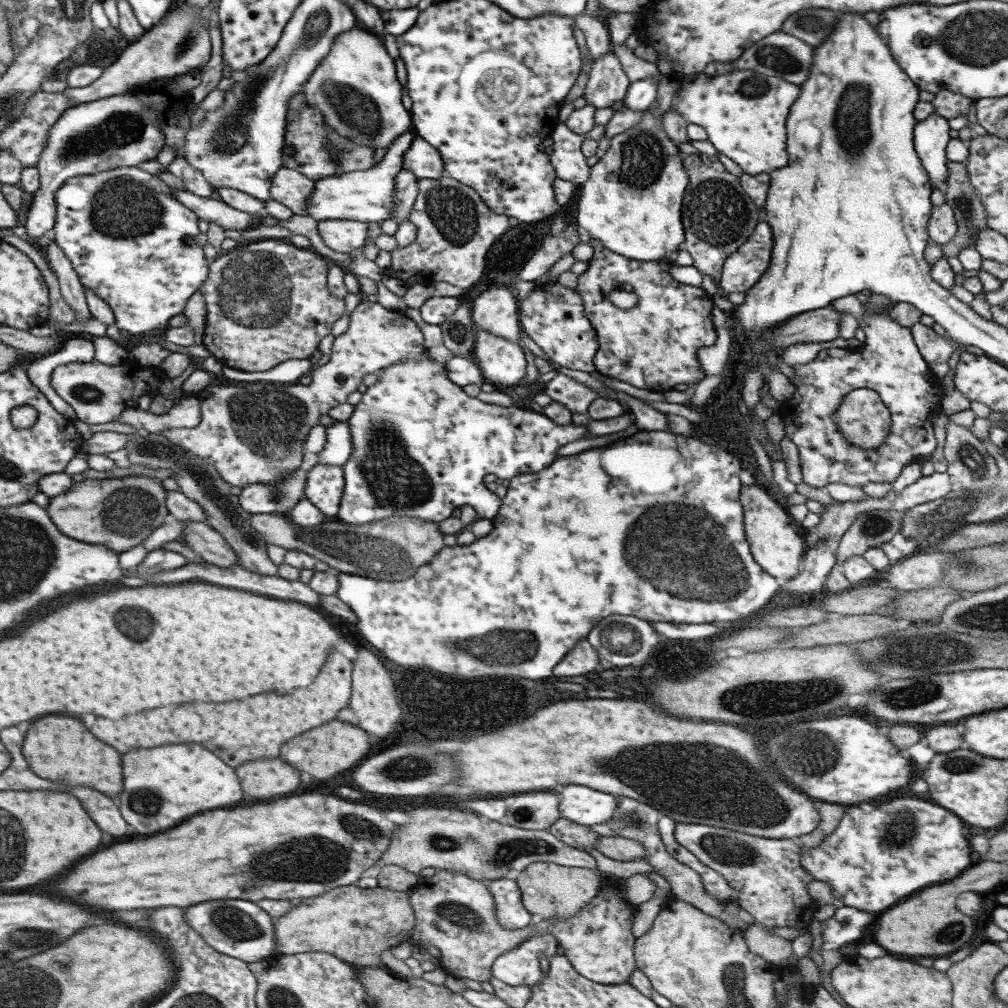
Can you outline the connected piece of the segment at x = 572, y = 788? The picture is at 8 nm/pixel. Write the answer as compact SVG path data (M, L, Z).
M555 784L549 792L558 796L560 817L583 826L605 823L616 807L616 797L612 794L578 784Z

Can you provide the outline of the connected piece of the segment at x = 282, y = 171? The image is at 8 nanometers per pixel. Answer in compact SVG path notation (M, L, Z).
M281 166L270 178L270 183L268 195L271 200L287 207L293 215L308 216L304 208L312 193L314 181L296 170Z

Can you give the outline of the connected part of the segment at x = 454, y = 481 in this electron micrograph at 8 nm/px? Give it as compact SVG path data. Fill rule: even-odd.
M425 354L422 358L414 360L402 360L397 364L392 364L379 372L380 377L375 384L367 387L362 393L359 402L354 405L354 409L350 417L346 420L351 437L352 451L349 459L345 462L342 468L342 475L344 478L343 494L340 498L340 503L337 511L337 519L345 525L353 526L367 526L369 522L377 522L383 518L393 517L409 517L417 518L423 522L439 523L445 518L451 517L451 512L454 508L463 506L471 506L475 510L475 514L479 519L493 519L497 515L500 505L500 498L493 492L489 492L483 484L483 476L486 474L493 474L496 478L510 479L521 474L537 473L549 466L553 459L557 457L556 450L567 442L573 440L581 440L588 432L587 424L575 426L572 422L569 424L558 425L552 420L549 420L542 413L536 413L533 410L522 408L521 406L511 405L509 407L501 407L495 404L489 404L479 401L477 398L469 397L460 386L453 384L446 375L444 363L437 362Z

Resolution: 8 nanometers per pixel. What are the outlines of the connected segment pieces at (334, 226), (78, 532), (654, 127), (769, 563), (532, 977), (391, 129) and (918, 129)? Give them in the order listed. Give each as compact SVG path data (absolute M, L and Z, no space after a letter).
M319 220L316 229L323 244L335 253L353 252L363 247L367 235L367 223L354 220Z
M123 476L106 480L84 479L63 494L50 497L46 513L50 522L65 536L89 544L105 544L115 552L125 552L143 542L156 526L163 524L168 514L166 491L147 476Z
M659 78L656 84L655 108L645 110L641 122L633 128L610 137L609 147L595 165L590 167L585 182L578 186L576 224L583 238L599 241L609 252L639 262L659 262L671 259L684 241L684 230L681 224L681 204L683 193L688 183L688 174L682 165L681 152L663 131L660 120L669 111L675 100L674 92L668 88L669 82Z
M743 486L739 494L742 508L744 537L753 560L779 582L788 581L800 570L803 563L804 551L807 546L795 532L796 526L789 522L785 508L777 503L758 486Z
M541 934L537 938L529 938L515 946L509 952L503 952L495 958L491 975L495 980L511 986L531 988L543 978L543 963L551 956L557 955L555 938L549 934Z
M357 25L345 33L337 34L333 46L329 48L329 54L317 63L310 77L300 86L300 92L304 94L306 104L317 107L317 111L325 119L325 125L339 136L373 150L387 148L395 137L412 128L410 113L401 104L401 86L395 77L393 62L384 44L365 28Z
M936 113L927 116L925 120L916 122L912 130L912 141L929 182L938 189L943 189L946 180L947 159L945 147L949 142L949 127L947 120Z

